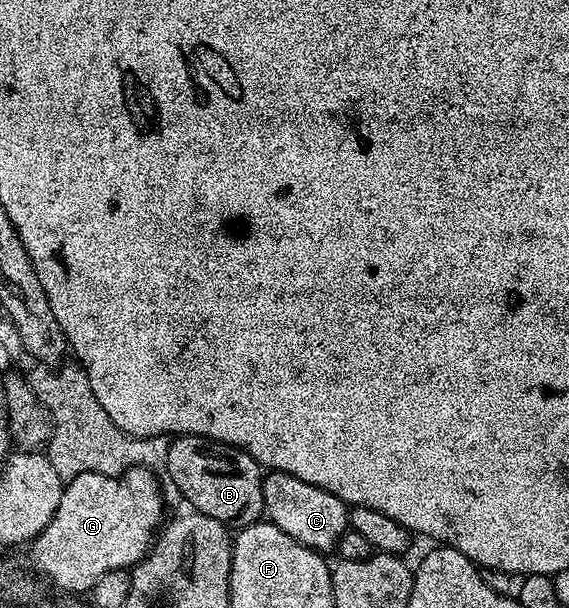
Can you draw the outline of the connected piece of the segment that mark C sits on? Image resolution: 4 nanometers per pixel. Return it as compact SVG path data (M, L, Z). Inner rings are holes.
M278 470L266 473L263 478L263 500L268 521L287 532L291 540L299 540L299 544L311 550L332 551L349 529L350 507L339 500L339 496L323 488L315 488L315 484L299 480L299 476L291 476Z

